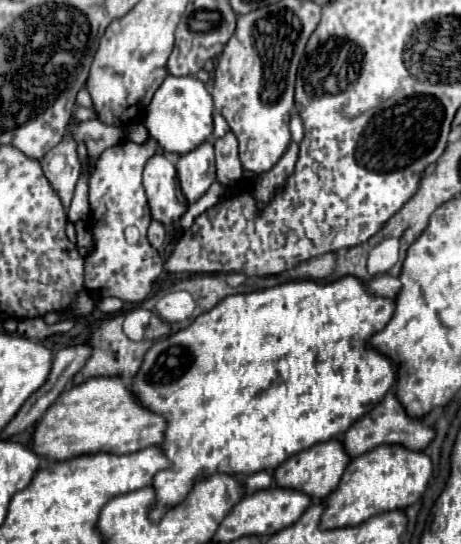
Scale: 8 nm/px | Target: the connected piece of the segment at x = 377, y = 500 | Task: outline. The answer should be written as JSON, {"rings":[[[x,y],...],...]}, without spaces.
{"rings":[[[377,446],[375,450],[353,458],[339,482],[339,488],[325,498],[327,510],[323,512],[321,528],[359,526],[371,516],[407,508],[425,494],[431,476],[433,462],[425,452],[407,450],[405,446]]]}

